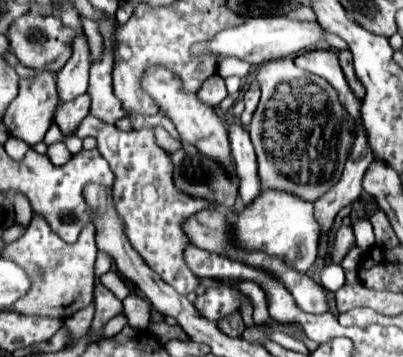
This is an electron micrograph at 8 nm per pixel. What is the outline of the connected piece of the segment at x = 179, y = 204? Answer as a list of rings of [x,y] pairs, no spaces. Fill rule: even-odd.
[[[87,116],[83,124],[77,128],[79,138],[93,136],[99,142],[99,152],[107,158],[113,174],[115,174],[115,208],[119,208],[119,216],[127,224],[127,236],[131,246],[141,254],[151,270],[155,270],[169,286],[173,286],[181,296],[187,296],[197,290],[201,278],[189,270],[185,264],[183,252],[191,246],[189,236],[183,232],[183,224],[201,210],[223,210],[225,214],[235,216],[239,210],[235,206],[225,208],[219,202],[211,202],[205,198],[195,198],[181,192],[173,180],[173,160],[171,152],[157,144],[153,128],[129,130],[121,132],[113,124],[101,122],[95,116]]]

